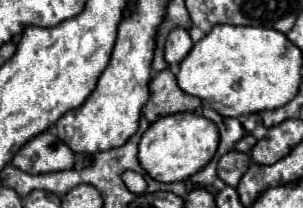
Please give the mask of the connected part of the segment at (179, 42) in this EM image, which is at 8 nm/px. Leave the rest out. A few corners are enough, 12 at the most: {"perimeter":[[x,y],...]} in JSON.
{"perimeter":[[177,26],[167,34],[165,60],[179,62],[193,48],[189,30]]}

